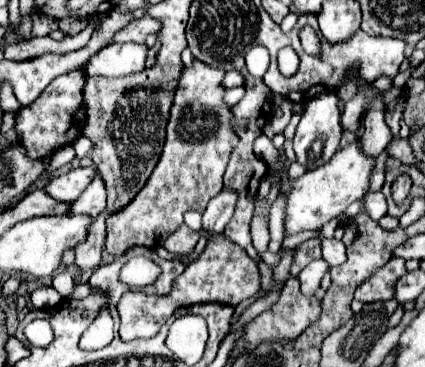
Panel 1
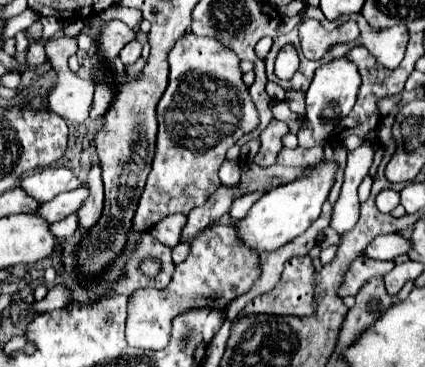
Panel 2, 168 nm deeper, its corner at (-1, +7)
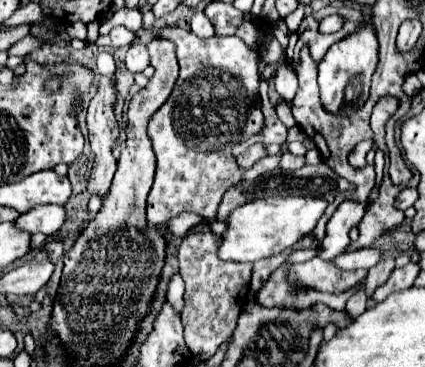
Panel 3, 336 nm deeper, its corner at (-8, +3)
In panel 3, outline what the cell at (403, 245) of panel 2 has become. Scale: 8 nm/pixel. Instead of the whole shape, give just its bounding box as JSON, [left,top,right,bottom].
[332,249,380,269]

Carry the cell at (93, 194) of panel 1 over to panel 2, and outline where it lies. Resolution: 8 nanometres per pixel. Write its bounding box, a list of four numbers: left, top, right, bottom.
[37,185,89,223]

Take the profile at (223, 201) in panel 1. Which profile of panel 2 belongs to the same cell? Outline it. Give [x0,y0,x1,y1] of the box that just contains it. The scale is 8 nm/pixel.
[219,161,241,185]

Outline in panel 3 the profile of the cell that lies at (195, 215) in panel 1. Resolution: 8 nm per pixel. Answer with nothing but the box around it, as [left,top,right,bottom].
[169,211,202,237]

